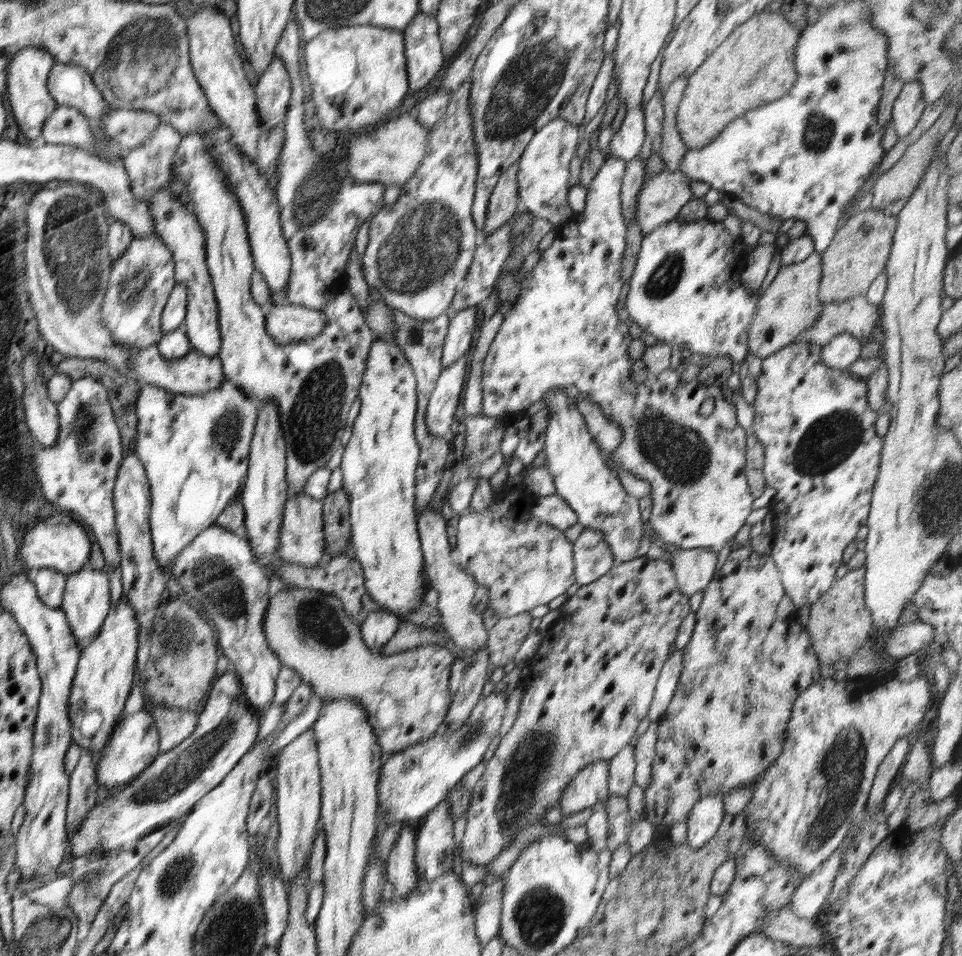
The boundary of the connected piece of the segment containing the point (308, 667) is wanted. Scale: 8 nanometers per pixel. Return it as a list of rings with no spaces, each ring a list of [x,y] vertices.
[[[282,585],[274,587],[268,596],[262,628],[270,650],[282,662],[282,667],[294,669],[301,680],[307,682],[324,701],[346,697],[358,701],[365,708],[368,724],[378,739],[382,758],[426,742],[435,736],[440,723],[445,720],[451,705],[449,678],[455,660],[444,646],[429,644],[391,656],[374,654],[366,648],[361,628],[354,623],[353,617],[346,615],[342,602],[335,595]]]

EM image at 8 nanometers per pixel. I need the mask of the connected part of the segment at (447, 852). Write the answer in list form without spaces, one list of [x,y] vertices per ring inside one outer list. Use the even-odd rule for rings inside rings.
[[[444,800],[434,807],[416,837],[416,872],[429,881],[452,872],[454,860],[453,818],[451,804]]]

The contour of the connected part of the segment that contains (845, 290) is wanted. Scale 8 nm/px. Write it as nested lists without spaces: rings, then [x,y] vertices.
[[[874,209],[858,210],[843,222],[829,248],[821,254],[819,302],[844,302],[864,295],[872,281],[885,270],[896,229],[896,216],[886,216],[881,210]]]

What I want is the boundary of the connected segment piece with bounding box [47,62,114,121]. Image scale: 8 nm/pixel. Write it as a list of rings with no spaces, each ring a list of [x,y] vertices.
[[[54,63],[47,80],[50,96],[58,105],[75,107],[80,114],[97,121],[110,112],[110,106],[88,75],[86,68],[68,63]]]

